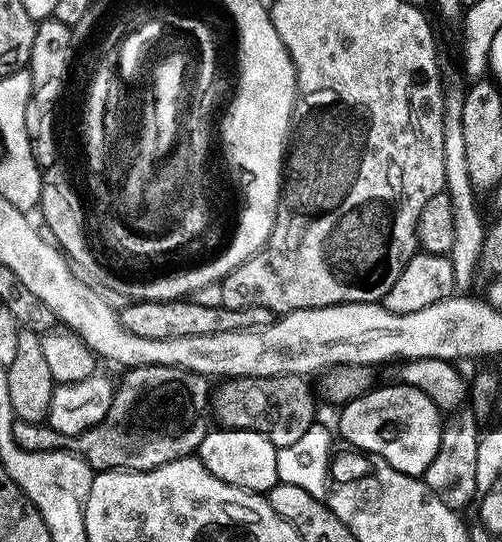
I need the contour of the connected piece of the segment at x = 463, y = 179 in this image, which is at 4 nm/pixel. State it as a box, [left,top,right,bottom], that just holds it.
[443,98,486,293]

